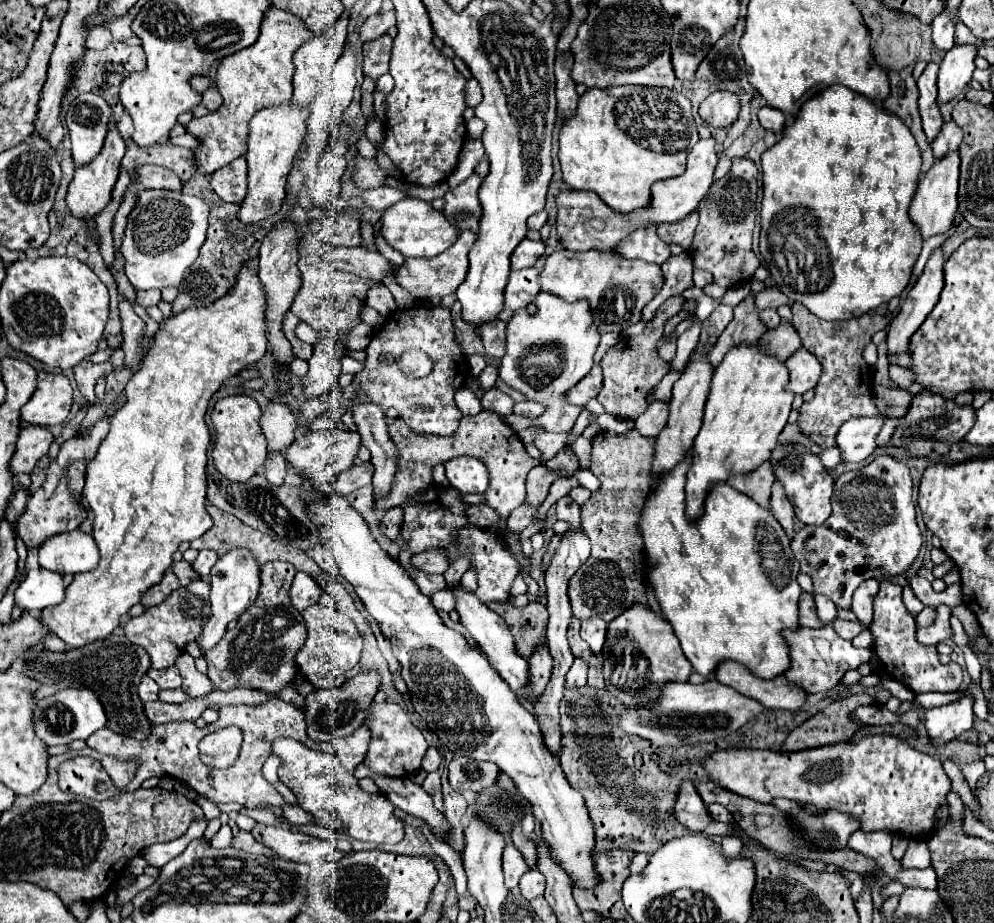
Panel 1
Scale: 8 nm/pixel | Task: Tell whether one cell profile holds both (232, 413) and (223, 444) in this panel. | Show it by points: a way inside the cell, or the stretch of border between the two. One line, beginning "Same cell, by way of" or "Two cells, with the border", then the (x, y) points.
Same cell, by way of (234, 430)

